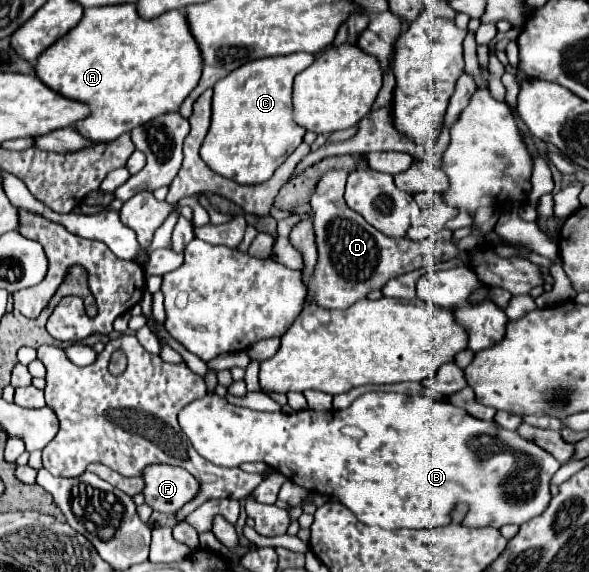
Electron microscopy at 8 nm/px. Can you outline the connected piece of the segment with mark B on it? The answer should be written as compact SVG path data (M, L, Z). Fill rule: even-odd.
M366 392L364 396L356 398L352 402L352 406L348 406L346 410L326 410L326 412L300 410L300 412L292 412L292 414L256 412L256 410L250 410L250 408L234 406L234 404L226 402L224 398L220 398L218 394L206 394L204 398L194 400L192 404L188 404L180 410L178 424L180 424L182 432L188 436L188 440L192 442L194 450L200 456L204 456L206 460L210 460L212 464L232 468L232 466L240 466L242 462L258 462L260 460L260 462L268 464L270 468L274 468L276 472L284 474L294 484L298 484L298 486L308 484L308 486L302 486L302 488L306 488L310 492L316 492L316 494L336 498L340 504L350 508L360 522L364 522L368 526L376 524L376 526L386 528L386 530L394 530L394 528L420 530L420 528L438 528L438 526L450 524L450 512L452 512L456 502L466 502L470 506L466 518L464 518L464 526L470 526L470 528L482 528L482 526L500 528L504 524L524 524L524 522L532 520L534 516L538 516L546 510L546 506L552 498L550 496L550 478L560 468L560 462L552 454L544 452L540 446L532 444L530 440L524 440L518 432L500 428L496 422L478 420L478 418L470 416L468 412L464 412L462 408L452 406L446 400L430 400L426 396L406 396L406 394L394 394L394 392Z

